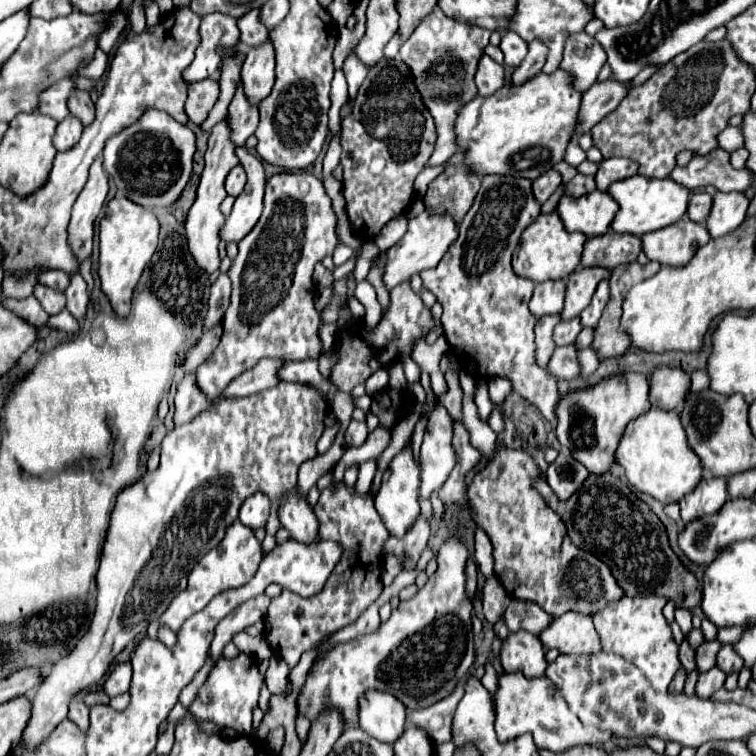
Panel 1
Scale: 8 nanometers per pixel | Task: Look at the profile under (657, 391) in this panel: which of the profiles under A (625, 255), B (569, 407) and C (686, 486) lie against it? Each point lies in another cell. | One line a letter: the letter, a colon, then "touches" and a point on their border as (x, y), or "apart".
A: apart
B: touches (649, 392)
C: touches (666, 409)

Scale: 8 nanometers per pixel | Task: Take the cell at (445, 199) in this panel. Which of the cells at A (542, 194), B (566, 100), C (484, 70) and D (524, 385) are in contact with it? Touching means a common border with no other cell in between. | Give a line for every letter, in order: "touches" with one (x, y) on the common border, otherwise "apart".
A: apart
B: touches (468, 173)
C: apart
D: touches (473, 201)

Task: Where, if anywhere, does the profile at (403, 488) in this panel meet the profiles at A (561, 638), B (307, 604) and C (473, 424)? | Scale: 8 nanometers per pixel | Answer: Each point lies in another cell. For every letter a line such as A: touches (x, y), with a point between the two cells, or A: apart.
A: apart
B: touches (381, 517)
C: apart

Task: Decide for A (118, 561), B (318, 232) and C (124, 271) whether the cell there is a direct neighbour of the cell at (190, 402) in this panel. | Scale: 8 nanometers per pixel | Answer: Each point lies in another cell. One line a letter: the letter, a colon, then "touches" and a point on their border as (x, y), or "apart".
A: touches (193, 418)
B: touches (200, 387)
C: apart

